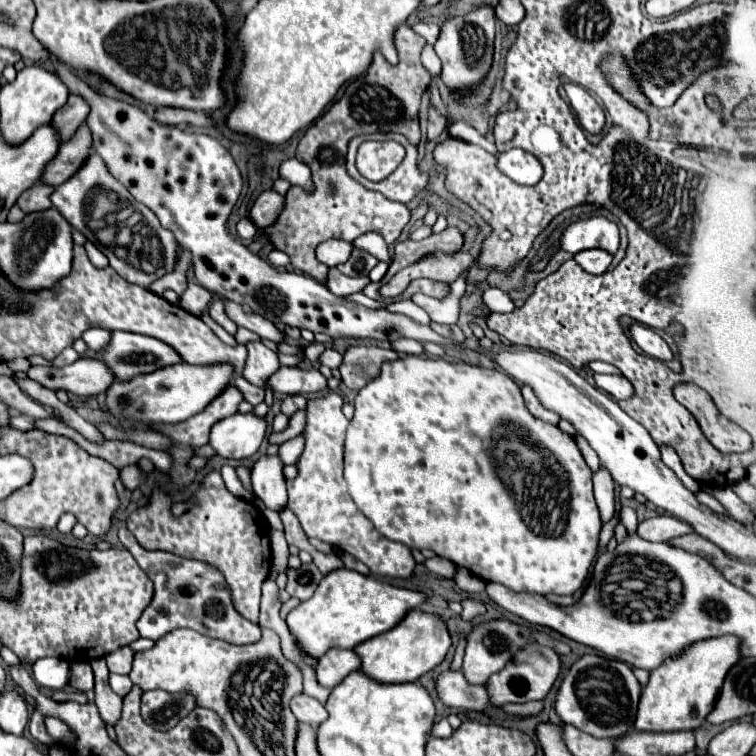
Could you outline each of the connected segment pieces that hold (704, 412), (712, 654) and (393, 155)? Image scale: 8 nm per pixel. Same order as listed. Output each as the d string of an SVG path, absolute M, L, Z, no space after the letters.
M687 382L677 384L673 388L673 396L695 416L703 434L719 452L747 452L751 448L751 436L741 426L725 418L703 388Z
M727 634L705 642L693 642L693 646L689 646L681 658L669 658L669 662L651 670L649 684L641 694L635 728L639 732L677 732L699 728L717 700L725 674L739 662L739 658L741 640Z
M363 142L357 152L357 170L371 182L387 178L405 158L399 142Z

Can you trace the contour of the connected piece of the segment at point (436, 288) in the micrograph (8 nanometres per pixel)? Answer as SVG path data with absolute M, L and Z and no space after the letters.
M413 280L407 290L397 296L395 300L405 300L405 298L411 298L411 294L415 292L423 292L427 296L433 296L433 298L445 298L449 294L449 284L443 284L443 282L437 282L437 280Z

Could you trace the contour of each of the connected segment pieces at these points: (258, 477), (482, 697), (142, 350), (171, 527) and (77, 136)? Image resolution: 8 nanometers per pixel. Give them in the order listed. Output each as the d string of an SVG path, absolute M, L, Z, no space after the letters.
M263 456L251 472L251 484L255 496L275 512L281 512L287 506L287 490L283 478L283 464L279 456Z
M447 670L437 678L437 692L445 706L457 710L483 710L489 704L485 686L467 684L463 672Z
M113 332L111 342L105 346L105 350L101 350L101 352L87 350L83 354L83 358L93 358L93 360L105 362L105 366L109 366L109 370L113 372L113 376L119 382L129 382L131 378L135 378L139 374L149 374L149 372L155 372L159 368L181 362L177 352L171 346L167 346L165 342L151 338L151 336L143 336L143 334L131 334L131 332Z
M211 472L201 488L197 490L199 506L187 510L179 518L171 514L171 496L155 490L149 504L145 508L135 510L127 518L127 528L137 538L137 542L147 550L165 550L177 554L181 558L201 560L217 570L221 570L233 606L243 618L249 622L259 620L259 600L261 600L261 584L269 576L271 566L271 546L269 546L269 524L265 516L253 506L253 502L245 502L235 498L223 484L219 472Z
M81 124L77 128L77 132L61 144L59 154L55 156L55 160L51 160L43 172L41 182L49 184L49 186L59 186L63 182L67 182L87 160L87 156L91 154L91 134L89 134L89 126Z

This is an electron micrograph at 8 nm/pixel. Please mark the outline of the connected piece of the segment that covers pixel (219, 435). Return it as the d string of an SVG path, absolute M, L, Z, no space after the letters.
M253 412L233 414L211 428L209 442L219 456L245 460L259 450L265 438L265 430L265 418L259 418Z

